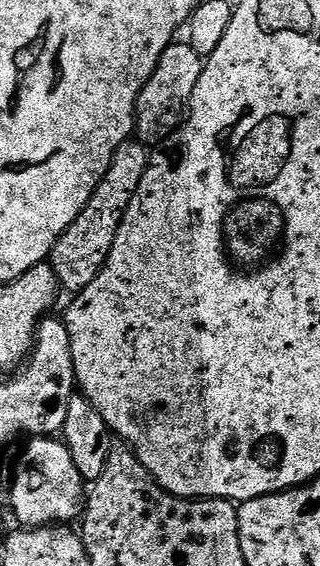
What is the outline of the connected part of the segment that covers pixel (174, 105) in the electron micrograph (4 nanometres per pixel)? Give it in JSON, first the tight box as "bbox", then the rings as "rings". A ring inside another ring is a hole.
{"bbox":[135,42,202,141],"rings":[[[174,42],[167,46],[167,50],[163,50],[151,78],[145,83],[137,99],[135,128],[139,136],[141,132],[142,141],[165,140],[169,132],[178,131],[183,120],[183,113],[193,97],[195,82],[199,82],[202,67],[202,53],[196,52],[188,42],[181,42],[181,44]],[[177,123],[179,123],[178,128]]]}

